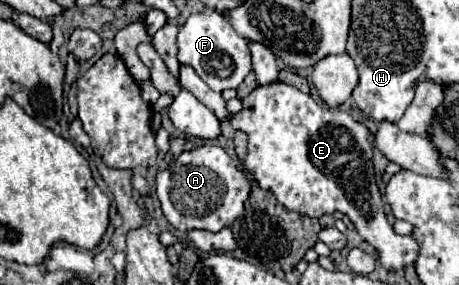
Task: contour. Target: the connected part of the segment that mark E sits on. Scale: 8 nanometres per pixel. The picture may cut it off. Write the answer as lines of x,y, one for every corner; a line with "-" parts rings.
282,81
260,85
256,87
246,99
244,109
236,113
230,123
234,129
244,131
248,135
248,155
246,155
246,169
256,177
262,189
270,189
276,199
288,209
308,217
322,217
334,211
342,211
350,217
358,233
364,241
376,247
380,255
380,263
390,269
404,269
406,265
414,263
418,257
418,243
412,237
396,235
394,229
388,225
384,215
384,203
380,189
374,177
372,165
372,133
364,123
358,123
350,117
350,113
340,109
330,109
316,103
308,93
302,93
294,85
286,85

